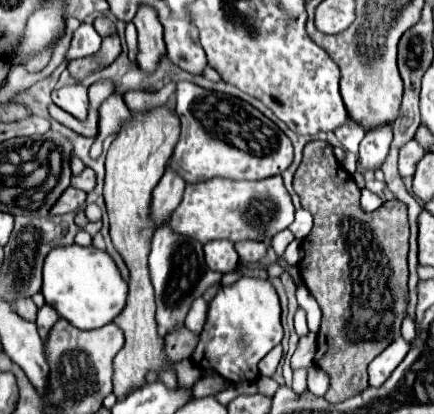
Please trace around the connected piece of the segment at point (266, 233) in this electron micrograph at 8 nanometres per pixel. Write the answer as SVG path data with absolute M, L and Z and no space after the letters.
M281 175L261 181L233 181L233 179L209 179L203 183L187 183L183 201L171 215L171 229L177 235L191 237L199 243L213 239L227 241L263 241L271 243L273 235L287 229L293 223L293 203L283 187Z

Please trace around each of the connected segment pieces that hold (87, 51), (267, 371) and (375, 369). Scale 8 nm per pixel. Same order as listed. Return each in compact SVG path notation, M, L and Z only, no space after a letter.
M81 23L79 29L73 33L71 39L71 47L67 51L67 59L77 59L77 57L89 57L93 53L97 53L101 47L101 37L99 33L93 29L93 25Z
M277 345L277 347L273 347L273 349L269 351L269 355L265 355L265 357L259 361L259 373L271 377L271 375L275 373L279 361L281 361L281 347Z
M399 337L399 339L395 339L395 343L391 343L391 347L387 347L381 355L377 355L369 367L369 385L371 387L383 385L387 381L387 377L405 359L407 351L409 351L409 343L405 343L405 339Z

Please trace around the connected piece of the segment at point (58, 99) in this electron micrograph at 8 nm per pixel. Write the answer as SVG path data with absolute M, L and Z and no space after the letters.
M81 83L63 87L63 89L55 89L53 91L53 103L59 105L61 109L65 109L67 113L71 113L77 119L87 117L89 97L87 97L87 89Z

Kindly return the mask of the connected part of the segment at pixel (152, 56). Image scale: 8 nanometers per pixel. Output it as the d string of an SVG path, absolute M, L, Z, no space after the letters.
M139 5L137 15L133 17L139 35L139 55L137 63L145 71L155 71L161 55L165 55L165 41L163 41L163 27L159 23L155 7Z

